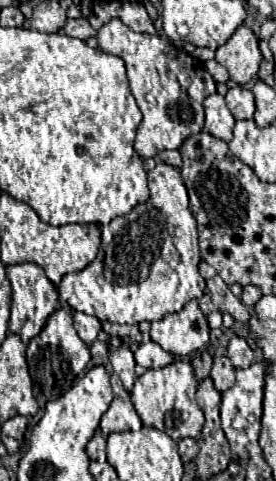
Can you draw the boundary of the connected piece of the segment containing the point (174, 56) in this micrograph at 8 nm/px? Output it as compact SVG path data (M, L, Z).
M121 19L105 23L97 33L97 41L101 51L119 55L125 61L131 93L143 113L135 139L135 151L141 159L151 159L165 149L179 149L187 137L203 129L203 101L215 91L215 81L199 59L179 51L159 35L131 31Z

